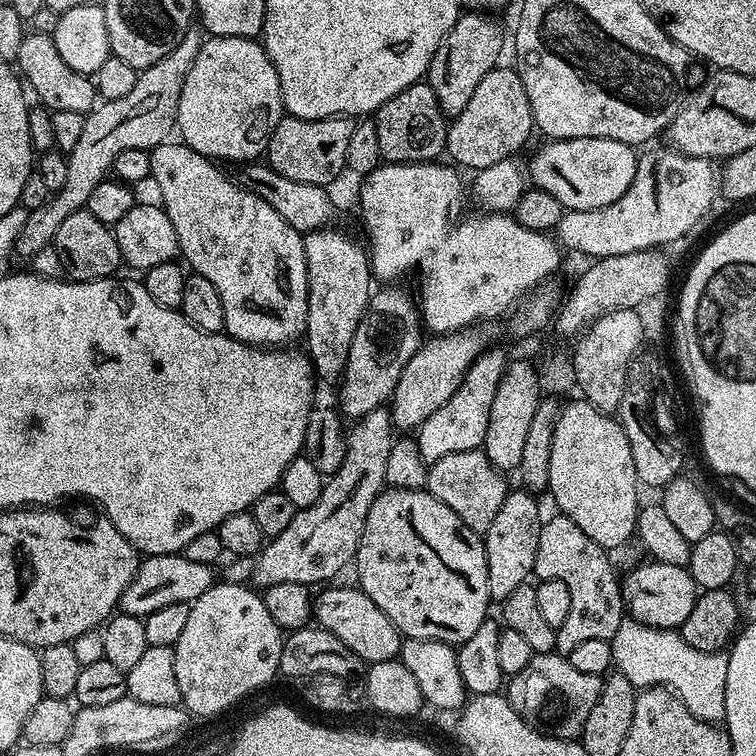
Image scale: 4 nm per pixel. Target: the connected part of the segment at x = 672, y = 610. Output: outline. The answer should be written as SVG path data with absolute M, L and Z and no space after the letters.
M657 560L647 563L638 565L628 577L623 577L620 592L624 595L627 615L651 628L679 629L680 624L686 622L690 610L694 610L698 595L694 578L682 566L670 566Z

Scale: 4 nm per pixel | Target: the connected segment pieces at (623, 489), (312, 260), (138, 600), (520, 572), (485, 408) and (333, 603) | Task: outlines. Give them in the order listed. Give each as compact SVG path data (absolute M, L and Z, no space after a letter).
M575 398L560 409L560 417L552 431L550 446L550 482L548 492L557 504L559 515L570 518L574 526L580 527L582 534L587 534L605 550L620 548L636 535L636 514L642 507L642 499L636 493L638 481L634 470L634 454L630 454L630 438L622 430L615 415L600 412L583 398Z
M336 226L307 233L304 236L304 253L308 275L308 313L303 334L303 339L308 340L306 355L321 381L335 381L344 375L350 342L354 342L354 330L358 330L358 322L362 322L368 299L374 291L372 265L365 245L339 232Z
M178 552L144 556L140 561L140 569L136 571L136 576L130 582L130 586L122 590L119 611L143 618L154 614L154 610L162 610L162 606L191 605L193 600L206 594L206 590L212 587L214 583L212 571L214 571L213 565L190 562L189 558Z
M527 490L509 491L499 508L494 522L483 533L484 553L486 554L486 586L488 598L492 602L502 602L518 586L529 583L533 575L534 558L538 554L538 534L542 523L540 504L535 495Z
M489 347L470 366L464 375L464 381L454 390L450 402L442 406L442 410L434 410L426 422L415 433L414 439L422 458L426 463L438 462L438 458L446 458L446 454L462 454L462 450L483 449L486 438L486 426L490 423L490 405L494 402L494 394L498 391L498 382L502 382L504 369L510 363L498 349Z
M336 586L325 587L325 592L315 597L315 623L334 634L334 638L338 638L342 646L350 646L350 650L354 650L354 654L358 654L358 658L363 660L365 665L397 659L400 655L402 637L394 622L390 622L390 618L386 618L386 614L382 614L382 610L374 606L372 599L360 587L332 587Z

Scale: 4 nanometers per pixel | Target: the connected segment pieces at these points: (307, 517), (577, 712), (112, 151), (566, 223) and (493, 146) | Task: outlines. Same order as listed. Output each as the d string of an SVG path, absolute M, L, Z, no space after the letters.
M387 407L370 410L370 414L359 417L353 424L356 425L347 429L346 458L336 473L325 479L318 502L297 510L290 526L286 526L282 534L271 537L256 557L251 583L257 589L278 586L278 582L323 585L335 581L332 579L355 561L362 530L366 526L366 514L370 514L370 506L374 506L381 492L385 491L386 461L390 446L394 446L398 439L398 432L392 426L392 413Z
M542 652L533 655L524 669L507 681L506 697L532 728L556 739L576 740L583 733L586 718L590 718L590 710L594 710L594 702L598 702L598 694L603 689L601 677L582 674L582 670L570 666L567 655Z
M189 30L157 64L152 64L137 75L134 90L122 98L105 100L84 117L82 134L72 152L67 153L66 183L45 204L31 209L18 232L14 249L15 259L32 260L39 252L49 251L50 245L58 234L58 226L69 214L83 212L87 209L90 193L103 180L109 179L112 163L122 150L151 150L165 143L168 136L173 135L178 114L178 98L182 98L182 86L186 82L186 74L190 74L190 66L194 66L194 58L198 58L198 50L202 43L199 31Z
M671 146L651 148L637 159L634 182L630 182L630 190L626 190L618 202L610 202L610 206L598 210L565 211L560 225L554 229L554 239L565 253L577 252L580 256L601 260L618 254L656 250L661 247L659 244L672 244L682 239L707 214L720 187L720 172L712 165L715 163L706 156L685 156Z
M504 67L492 68L490 74L486 74L486 78L478 82L470 102L466 102L465 108L462 109L462 114L451 117L446 156L453 165L461 169L479 170L494 166L494 162L515 157L516 151L531 138L532 132L534 133L526 86L522 86L522 78L515 67Z

